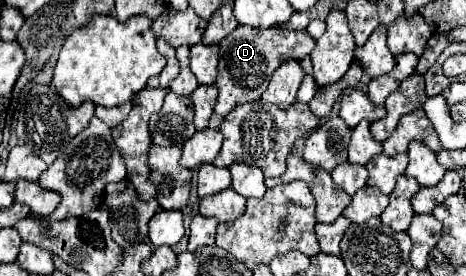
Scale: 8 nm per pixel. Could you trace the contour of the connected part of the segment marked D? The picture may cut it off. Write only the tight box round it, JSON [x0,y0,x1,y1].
[214,25,314,117]

